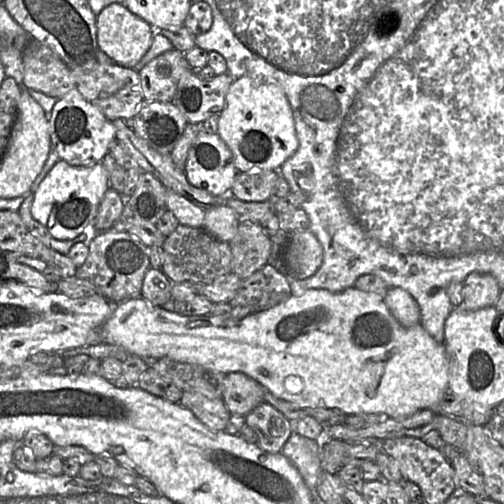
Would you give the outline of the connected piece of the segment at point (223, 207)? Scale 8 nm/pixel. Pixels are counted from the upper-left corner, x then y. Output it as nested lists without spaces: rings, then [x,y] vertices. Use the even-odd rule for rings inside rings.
[[[225,203],[205,210],[203,228],[221,241],[229,242],[235,236],[238,224],[234,211]]]

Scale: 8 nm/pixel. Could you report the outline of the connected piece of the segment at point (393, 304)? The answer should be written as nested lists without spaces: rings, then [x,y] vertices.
[[[389,287],[384,302],[401,325],[406,327],[421,325],[419,306],[406,290],[399,287]]]

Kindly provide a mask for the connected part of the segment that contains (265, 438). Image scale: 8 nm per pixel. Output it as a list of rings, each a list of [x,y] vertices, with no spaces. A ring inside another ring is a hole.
[[[263,402],[245,416],[257,435],[257,444],[270,453],[280,453],[294,432],[294,423],[269,403]]]

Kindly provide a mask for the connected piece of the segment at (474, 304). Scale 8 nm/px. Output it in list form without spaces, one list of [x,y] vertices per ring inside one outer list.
[[[480,272],[471,273],[463,281],[463,306],[455,308],[464,308],[469,311],[475,311],[494,306],[501,290],[502,289],[493,276]]]

